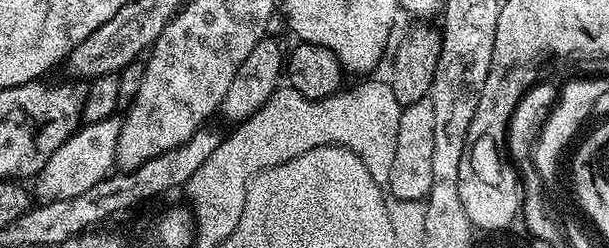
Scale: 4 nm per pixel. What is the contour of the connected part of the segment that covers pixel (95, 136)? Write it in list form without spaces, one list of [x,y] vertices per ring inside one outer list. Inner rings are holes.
[[[116,115],[106,117],[97,123],[83,123],[74,135],[53,155],[49,155],[49,163],[34,178],[33,193],[40,202],[57,199],[73,199],[73,195],[82,195],[97,183],[101,183],[116,168],[118,151],[118,135],[121,134],[123,117]],[[39,196],[39,197],[38,197]]]

